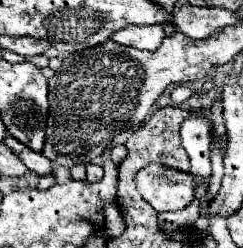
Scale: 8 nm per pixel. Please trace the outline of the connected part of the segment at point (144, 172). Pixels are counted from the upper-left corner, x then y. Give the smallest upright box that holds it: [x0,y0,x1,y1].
[136,163,196,213]

